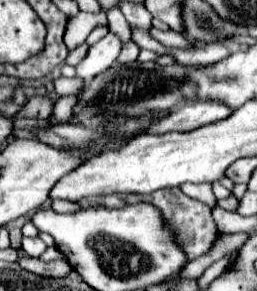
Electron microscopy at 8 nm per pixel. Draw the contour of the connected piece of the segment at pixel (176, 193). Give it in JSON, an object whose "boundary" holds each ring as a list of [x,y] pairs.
{"boundary":[[[173,187],[173,189],[159,189],[151,195],[109,195],[109,197],[95,197],[95,199],[85,199],[81,201],[79,205],[83,207],[89,207],[89,205],[105,205],[105,207],[123,207],[123,205],[129,205],[129,203],[151,203],[155,207],[161,209],[163,213],[163,219],[167,221],[167,225],[171,225],[171,229],[175,229],[175,237],[179,237],[179,245],[183,245],[183,251],[187,253],[187,261],[193,261],[201,255],[207,255],[215,243],[215,239],[219,237],[219,231],[217,231],[217,225],[213,221],[213,215],[211,215],[211,209],[197,201],[197,199],[191,199],[187,197],[179,187]]]}

